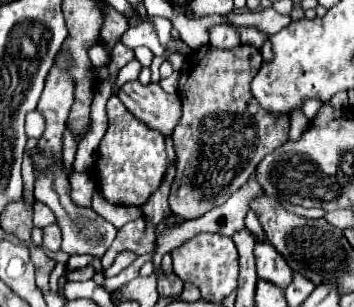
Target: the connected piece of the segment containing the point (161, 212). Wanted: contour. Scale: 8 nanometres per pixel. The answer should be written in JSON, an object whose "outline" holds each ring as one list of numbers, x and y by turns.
{"outline":[[172,163,167,169,163,182,158,190,141,207,143,215,148,217,154,225,158,225,172,213,168,203,168,197,175,174,175,166]]}

